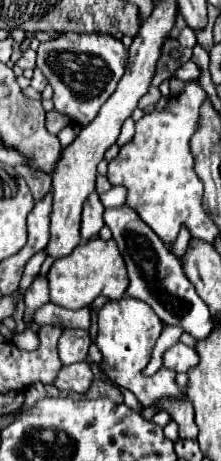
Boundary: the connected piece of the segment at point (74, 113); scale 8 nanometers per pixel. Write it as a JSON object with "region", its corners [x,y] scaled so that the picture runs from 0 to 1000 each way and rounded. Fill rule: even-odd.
{"region":[[[276,74],[258,87],[222,87],[167,108],[167,148],[204,161],[240,187],[249,239],[312,252],[339,269],[394,273],[520,195],[575,139],[575,104],[548,87],[466,74]]]}

